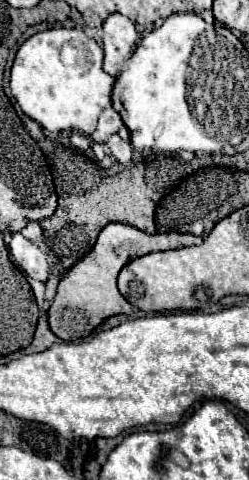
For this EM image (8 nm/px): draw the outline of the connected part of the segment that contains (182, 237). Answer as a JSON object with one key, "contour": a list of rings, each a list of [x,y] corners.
{"contour":[[[108,224],[98,240],[96,246],[88,256],[84,256],[58,284],[56,298],[48,310],[48,324],[50,330],[66,342],[74,342],[80,338],[86,338],[98,328],[104,320],[116,314],[132,314],[130,302],[118,292],[116,278],[118,272],[132,260],[150,254],[150,252],[160,252],[160,250],[176,250],[184,246],[194,246],[202,244],[202,238],[194,234],[165,232],[156,234],[146,234],[134,226],[128,224]]]}

